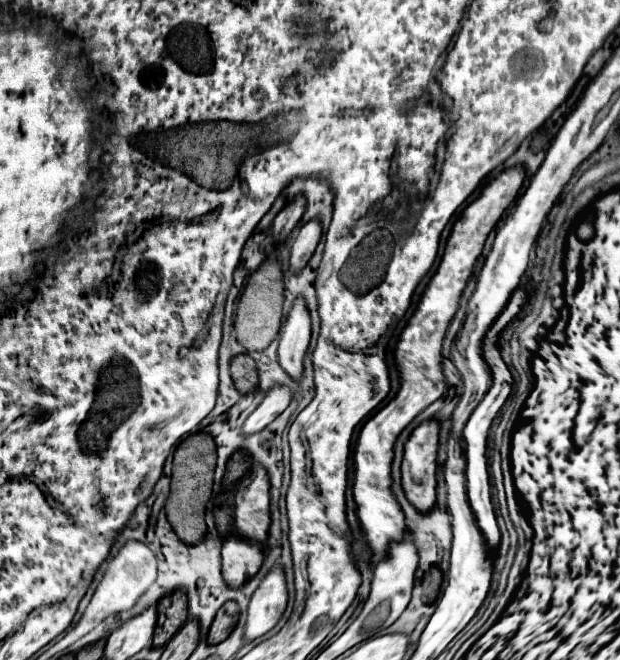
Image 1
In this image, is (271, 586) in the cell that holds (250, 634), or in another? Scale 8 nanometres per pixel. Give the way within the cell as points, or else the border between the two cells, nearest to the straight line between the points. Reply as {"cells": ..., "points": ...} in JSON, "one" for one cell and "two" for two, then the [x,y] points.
{"cells":"one","points":[[259,609]]}

